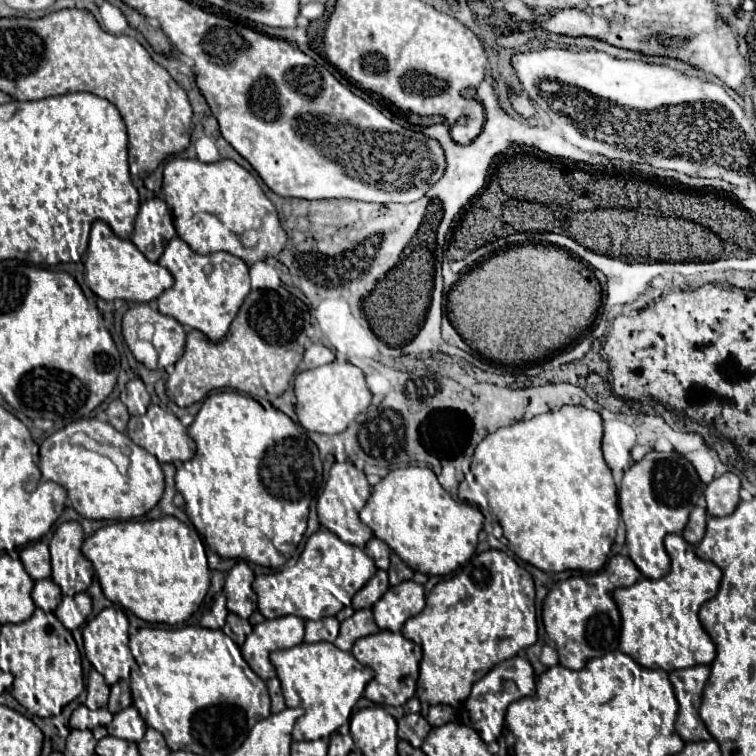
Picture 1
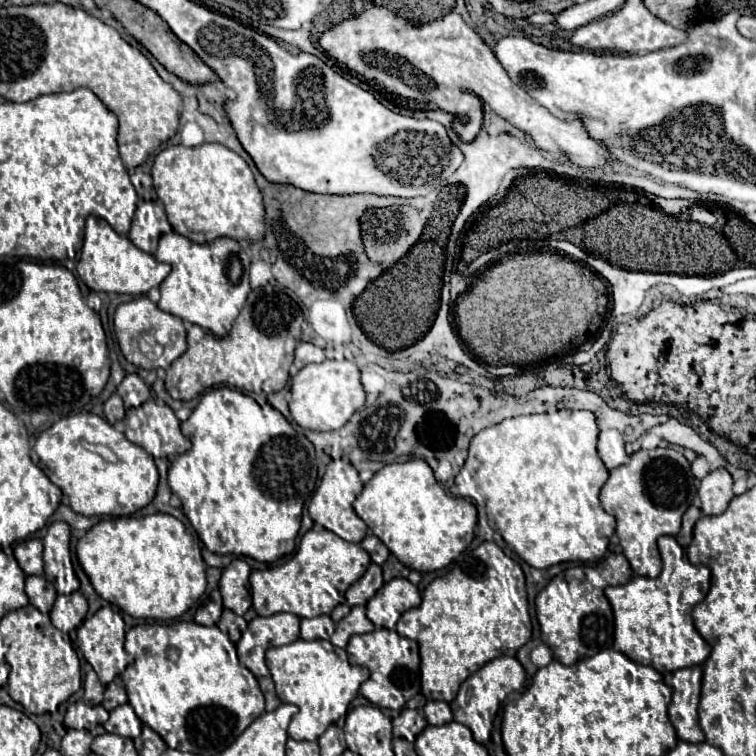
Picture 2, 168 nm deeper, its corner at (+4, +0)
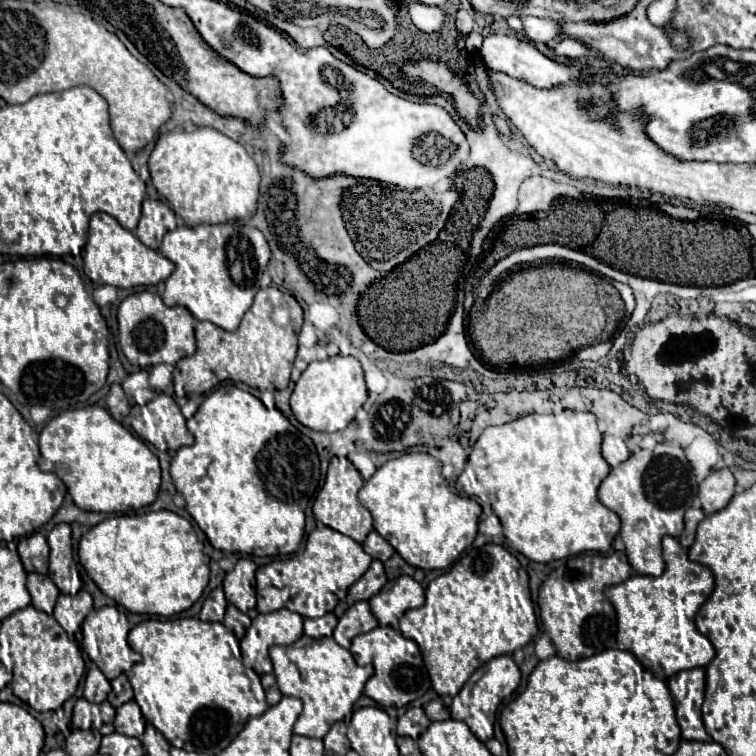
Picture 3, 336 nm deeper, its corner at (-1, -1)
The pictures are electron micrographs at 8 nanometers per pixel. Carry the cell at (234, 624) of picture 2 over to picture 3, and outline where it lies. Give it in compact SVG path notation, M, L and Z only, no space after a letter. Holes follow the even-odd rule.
M228 605L228 611L222 623L236 635L236 639L242 639L246 629L250 627L250 617L244 615L240 609L236 609L234 605Z

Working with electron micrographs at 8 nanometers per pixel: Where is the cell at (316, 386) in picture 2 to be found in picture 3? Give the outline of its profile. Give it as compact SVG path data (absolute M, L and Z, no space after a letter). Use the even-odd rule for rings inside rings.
M328 357L324 361L312 361L296 381L296 387L290 397L290 407L294 417L308 429L314 431L340 431L354 419L356 411L368 399L364 371L356 357Z

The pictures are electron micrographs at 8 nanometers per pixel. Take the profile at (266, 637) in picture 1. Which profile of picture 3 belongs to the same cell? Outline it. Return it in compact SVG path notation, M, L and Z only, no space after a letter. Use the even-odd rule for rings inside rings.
M288 609L258 615L240 641L244 665L254 669L258 675L272 673L268 647L292 645L304 633L302 623L304 619L298 613Z

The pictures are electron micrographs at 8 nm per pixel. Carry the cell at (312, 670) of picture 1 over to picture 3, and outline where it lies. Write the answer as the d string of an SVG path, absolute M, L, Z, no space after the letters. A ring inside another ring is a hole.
M302 635L292 645L272 647L270 659L282 695L298 697L304 703L304 711L294 723L294 733L314 739L322 739L336 721L342 721L346 715L352 713L356 699L362 695L366 681L374 673L372 665L356 665L352 653L340 647L332 637L312 639Z

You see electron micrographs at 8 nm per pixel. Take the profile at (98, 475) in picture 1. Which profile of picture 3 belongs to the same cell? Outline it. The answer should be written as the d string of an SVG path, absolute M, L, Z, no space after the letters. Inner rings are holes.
M84 407L56 415L42 429L38 443L42 453L40 469L58 475L74 503L84 511L128 513L156 501L160 487L158 457L102 407Z

